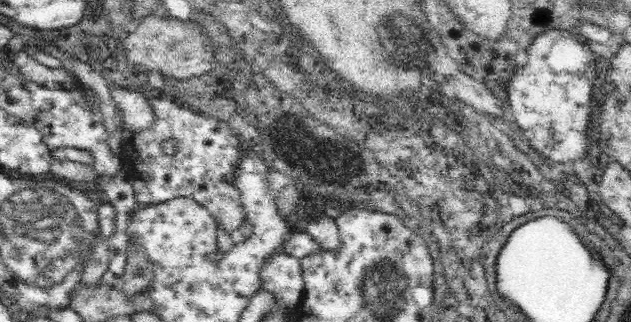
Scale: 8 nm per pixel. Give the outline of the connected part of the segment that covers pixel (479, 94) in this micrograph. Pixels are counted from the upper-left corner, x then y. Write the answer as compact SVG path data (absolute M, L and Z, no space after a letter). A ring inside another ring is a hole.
M461 75L455 89L457 89L457 95L465 103L469 103L475 111L495 115L495 117L503 115L503 103L489 91L487 83L475 81L475 79L467 75Z

